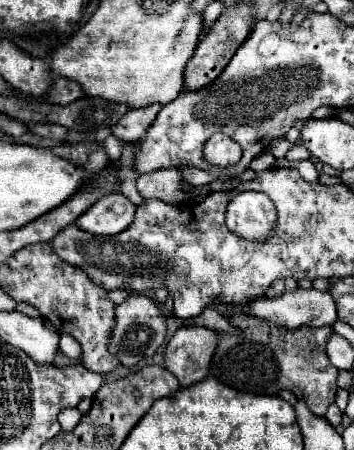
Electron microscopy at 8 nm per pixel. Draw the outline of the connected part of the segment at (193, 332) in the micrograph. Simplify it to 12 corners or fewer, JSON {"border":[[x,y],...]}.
{"border":[[180,328],[166,368],[188,388],[208,376],[214,330]]}

